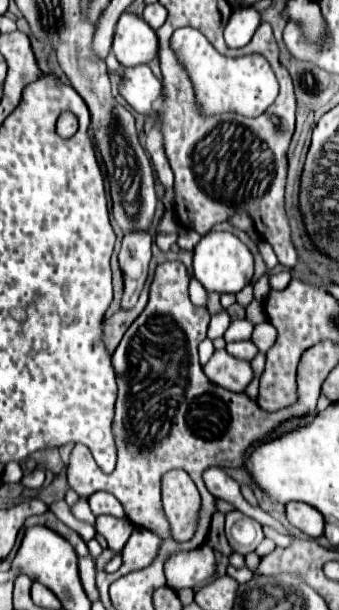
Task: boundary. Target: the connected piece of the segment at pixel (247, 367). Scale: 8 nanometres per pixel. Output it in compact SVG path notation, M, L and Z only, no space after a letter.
M217 349L209 359L209 363L203 367L203 371L211 383L235 393L245 391L245 387L253 379L251 363L241 361L237 357L229 357L225 349Z

